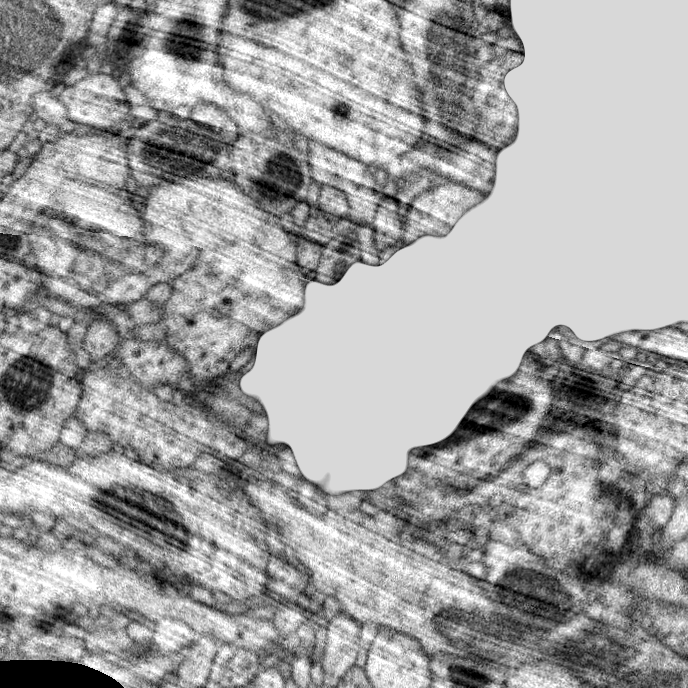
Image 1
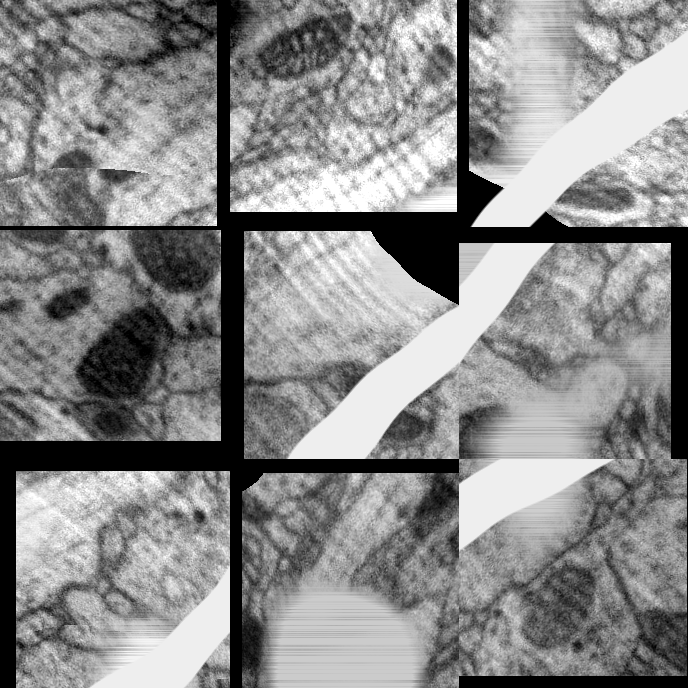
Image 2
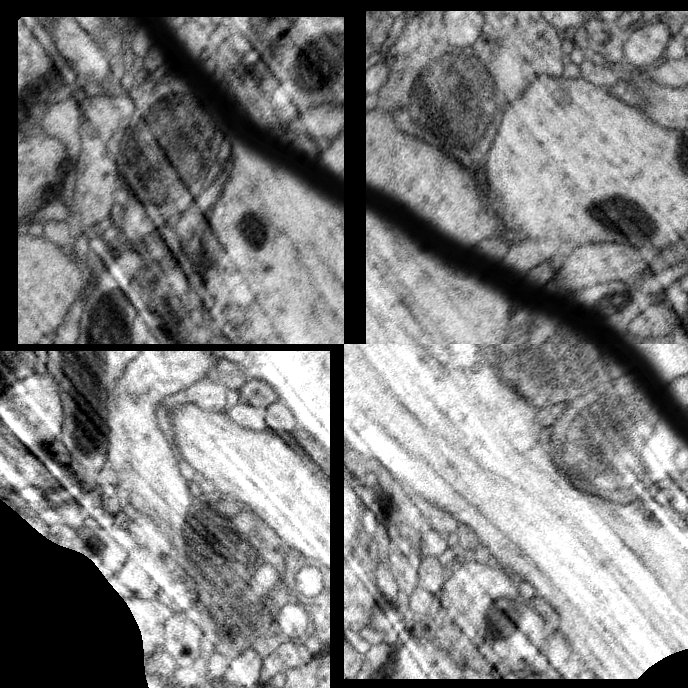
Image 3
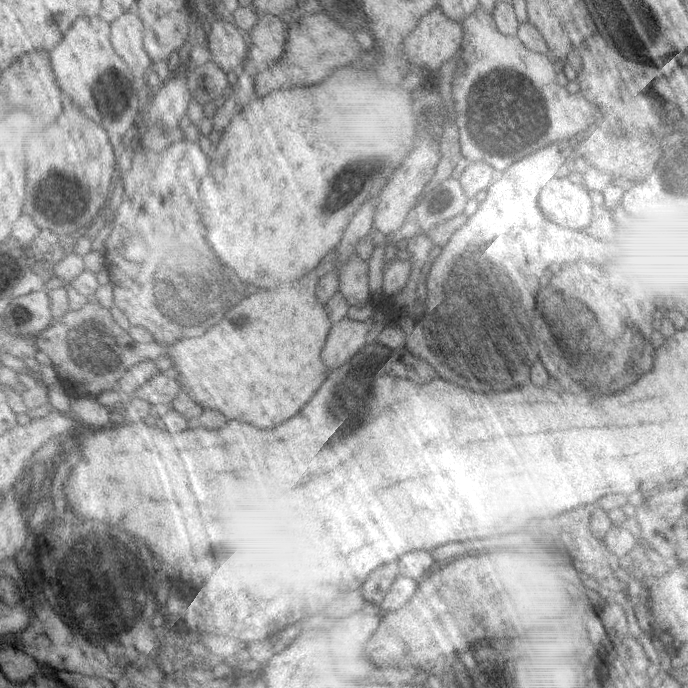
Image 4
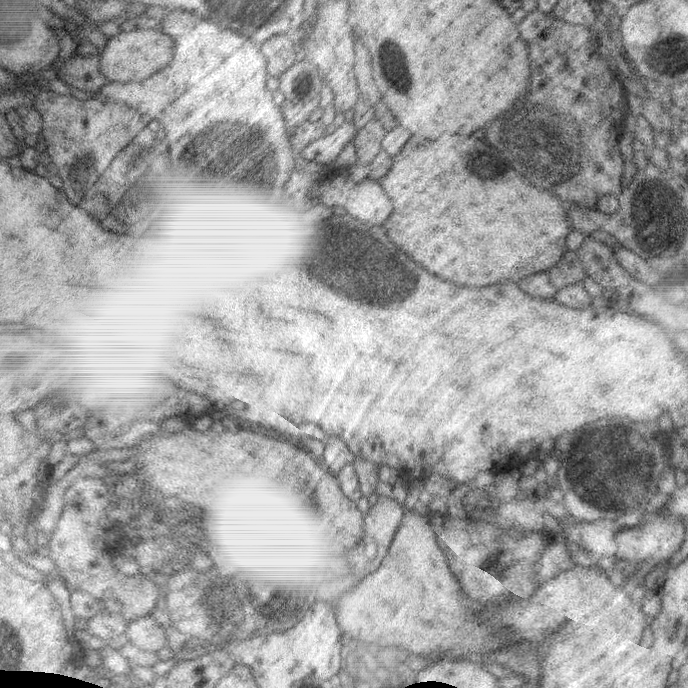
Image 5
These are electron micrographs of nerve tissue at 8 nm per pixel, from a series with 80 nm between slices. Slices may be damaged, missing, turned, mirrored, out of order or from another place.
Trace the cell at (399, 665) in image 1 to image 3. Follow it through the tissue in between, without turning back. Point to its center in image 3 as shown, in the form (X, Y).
(28, 410)

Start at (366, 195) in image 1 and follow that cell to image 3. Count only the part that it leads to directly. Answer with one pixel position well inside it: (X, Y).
(596, 264)

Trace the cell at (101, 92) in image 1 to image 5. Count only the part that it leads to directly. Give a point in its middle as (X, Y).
(134, 56)

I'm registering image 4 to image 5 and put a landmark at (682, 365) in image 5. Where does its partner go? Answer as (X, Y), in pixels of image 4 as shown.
(55, 461)

